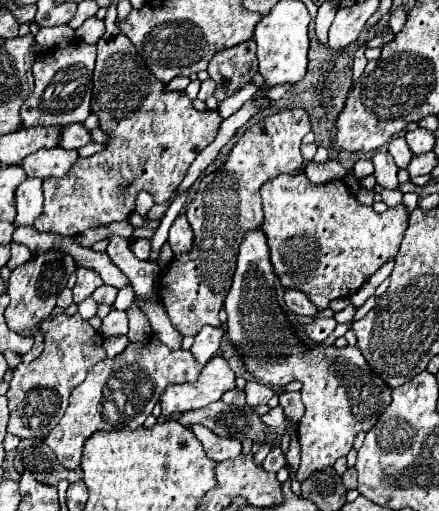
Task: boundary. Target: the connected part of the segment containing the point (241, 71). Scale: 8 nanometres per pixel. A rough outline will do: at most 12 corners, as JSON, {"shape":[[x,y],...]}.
{"shape":[[254,40],[214,54],[208,74],[218,100],[252,82]]}

